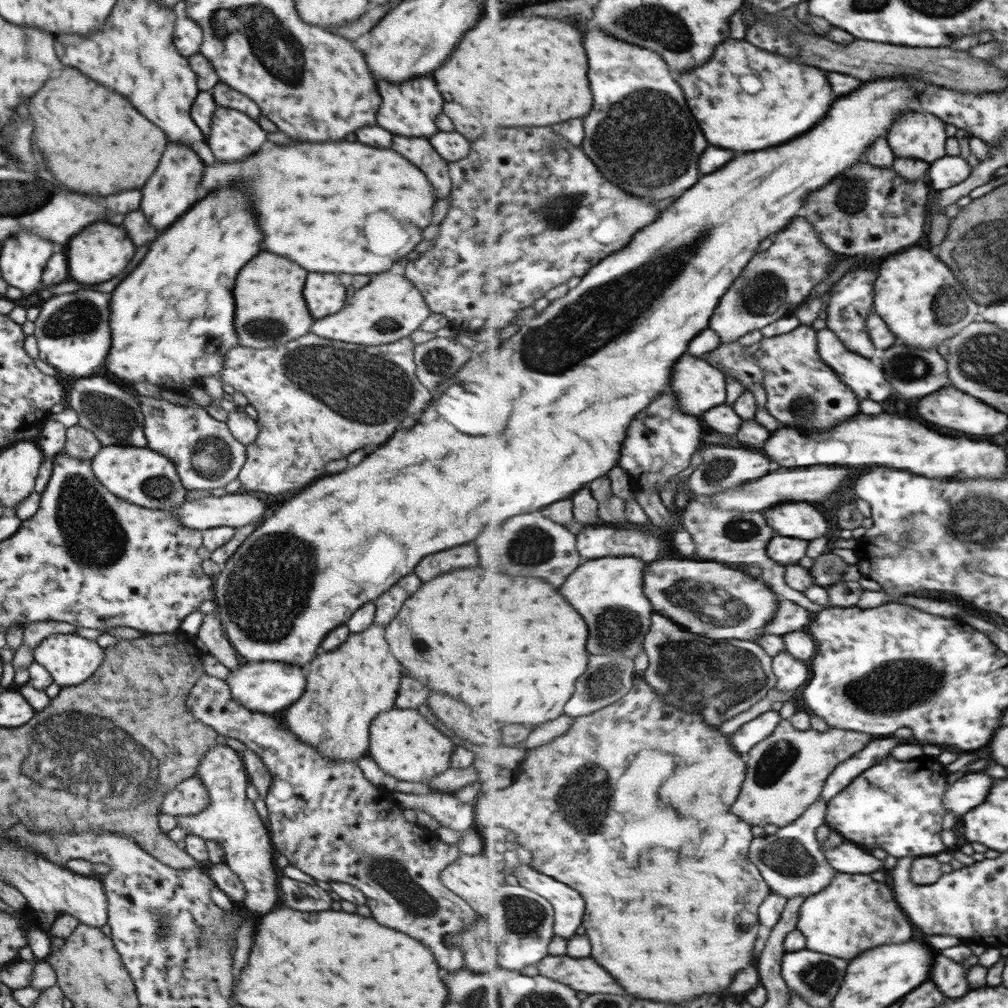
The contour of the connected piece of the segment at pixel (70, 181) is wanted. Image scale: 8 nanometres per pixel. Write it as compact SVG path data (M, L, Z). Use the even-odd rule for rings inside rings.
M63 68L57 78L47 80L27 110L35 118L33 140L49 172L73 192L107 196L141 188L167 144L165 134L135 112L127 98L91 82L75 68Z

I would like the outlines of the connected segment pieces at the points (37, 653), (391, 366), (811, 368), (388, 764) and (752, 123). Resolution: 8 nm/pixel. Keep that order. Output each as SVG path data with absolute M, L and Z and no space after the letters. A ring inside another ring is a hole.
M74 633L50 634L32 651L32 659L43 666L51 675L53 683L60 687L73 687L86 681L103 660L103 648L94 640L85 639Z
M303 334L297 340L277 344L265 349L249 349L243 346L235 346L231 350L227 350L225 359L222 362L222 369L218 372L218 376L222 384L229 384L235 392L240 392L247 398L248 404L253 406L257 412L256 425L258 433L255 440L248 444L245 449L245 462L239 471L237 480L241 484L241 491L261 495L265 498L269 496L277 496L283 492L293 490L293 488L301 488L309 482L313 482L315 478L319 478L321 474L325 474L325 464L329 464L331 460L339 460L345 458L347 454L351 454L353 450L367 446L367 444L381 444L385 442L393 432L395 426L405 418L411 416L415 412L421 412L425 406L431 403L431 392L428 391L415 376L413 350L414 343L410 337L403 337L397 342L380 346L355 346L355 344L347 344L347 342L338 342L336 340L327 340L319 338L315 334Z
M800 324L788 333L765 337L760 343L755 355L765 373L765 407L783 426L829 430L839 422L859 414L859 399L853 394L854 390L819 355L818 330Z
M387 710L375 716L369 726L367 756L385 774L403 782L426 782L427 779L449 769L449 756L453 744L447 736L435 730L415 710Z
M733 38L715 49L715 56L707 66L679 76L679 82L687 90L691 110L699 118L707 140L715 146L743 152L779 146L809 132L811 126L827 116L835 102L831 84L821 70ZM749 76L761 82L761 90L755 92L755 84L749 88Z

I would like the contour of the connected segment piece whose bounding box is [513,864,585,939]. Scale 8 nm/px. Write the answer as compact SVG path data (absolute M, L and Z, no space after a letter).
M514 864L513 874L518 884L544 896L554 906L556 935L570 939L577 934L585 916L585 900L578 890L543 874L542 871L535 870L531 864Z

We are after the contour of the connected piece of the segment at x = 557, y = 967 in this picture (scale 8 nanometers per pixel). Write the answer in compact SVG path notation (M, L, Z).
M568 954L563 956L549 955L536 967L539 975L551 978L557 982L567 983L579 992L592 994L623 994L623 988L617 980L599 966L593 958L573 958Z

